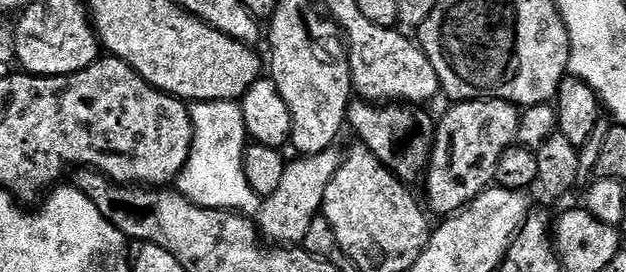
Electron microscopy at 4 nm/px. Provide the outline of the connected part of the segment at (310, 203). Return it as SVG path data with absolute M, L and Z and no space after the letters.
M326 151L312 155L301 155L286 164L282 178L275 191L260 202L255 214L255 225L261 228L265 237L270 237L273 243L301 243L307 235L307 227L313 218L322 212L321 204L327 189L339 164L336 152Z

